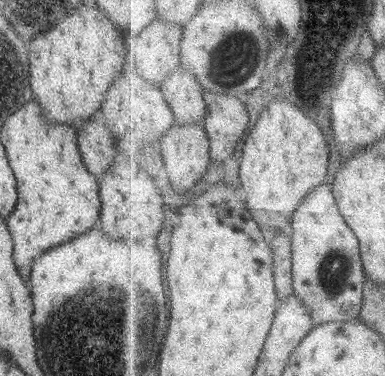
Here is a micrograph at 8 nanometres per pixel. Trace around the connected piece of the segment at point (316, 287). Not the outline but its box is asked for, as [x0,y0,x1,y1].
[294,185,369,324]

